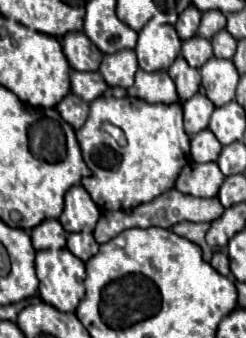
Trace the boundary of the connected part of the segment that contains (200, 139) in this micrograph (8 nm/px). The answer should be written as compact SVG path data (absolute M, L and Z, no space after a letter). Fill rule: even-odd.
M204 130L204 132L198 132L196 136L192 136L190 144L192 144L194 162L216 162L218 154L222 150L222 144L216 140L216 136L212 136L210 130Z

